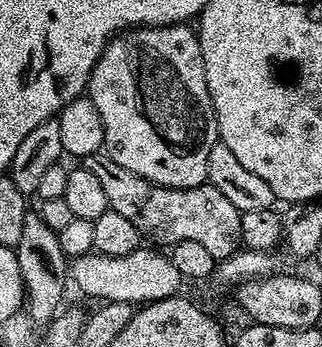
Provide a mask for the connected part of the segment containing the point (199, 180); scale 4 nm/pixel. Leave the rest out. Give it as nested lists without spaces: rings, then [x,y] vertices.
[[[191,24],[133,27],[108,42],[88,77],[86,96],[98,107],[104,128],[104,148],[118,167],[134,171],[142,179],[171,189],[189,189],[205,184],[210,147],[218,143],[212,96],[206,87],[200,38]]]

